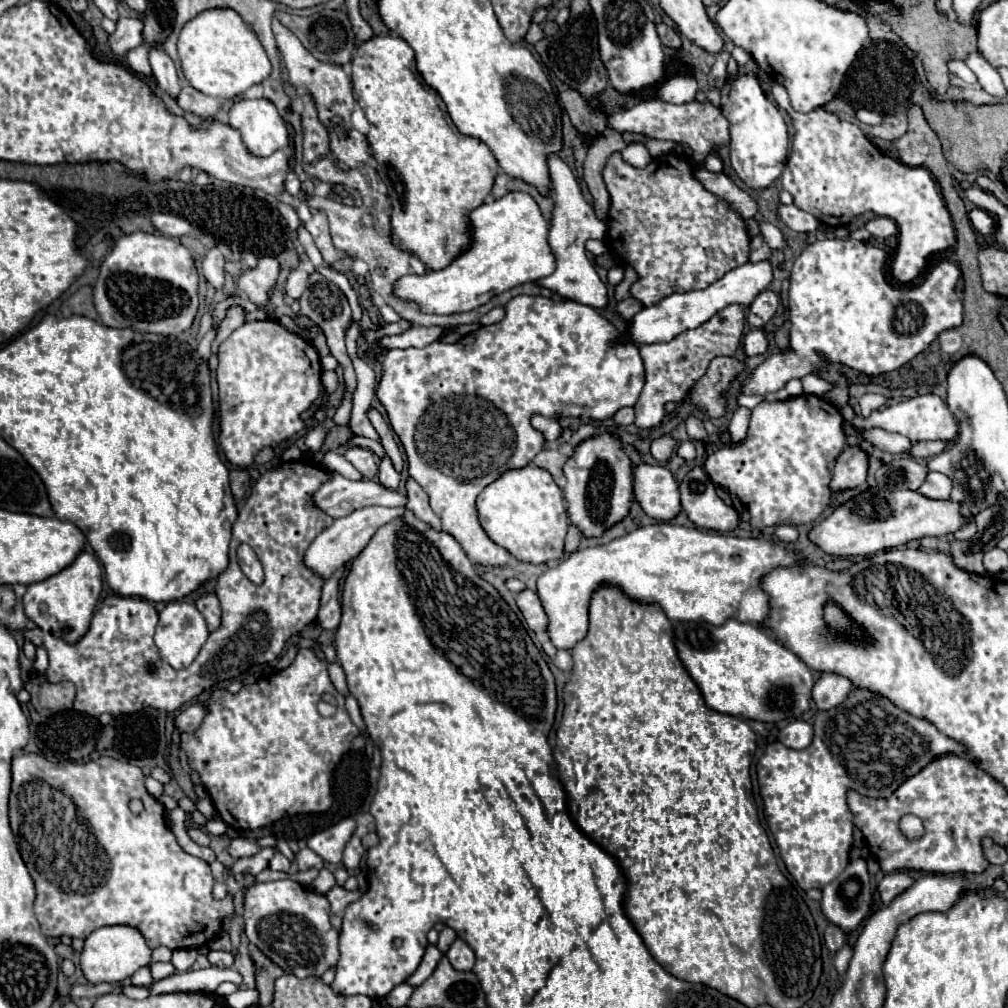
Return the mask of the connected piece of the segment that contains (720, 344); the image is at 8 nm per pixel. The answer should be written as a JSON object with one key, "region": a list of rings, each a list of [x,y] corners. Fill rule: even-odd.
{"region":[[[728,305],[726,309],[718,311],[712,319],[708,319],[704,325],[684,331],[678,337],[674,337],[670,343],[658,343],[658,345],[642,345],[640,355],[644,359],[646,369],[646,385],[634,405],[636,421],[634,425],[640,429],[656,427],[666,411],[664,405],[670,399],[684,399],[686,391],[696,383],[708,369],[710,361],[718,355],[734,355],[742,343],[742,331],[744,331],[744,307],[742,305]]]}

